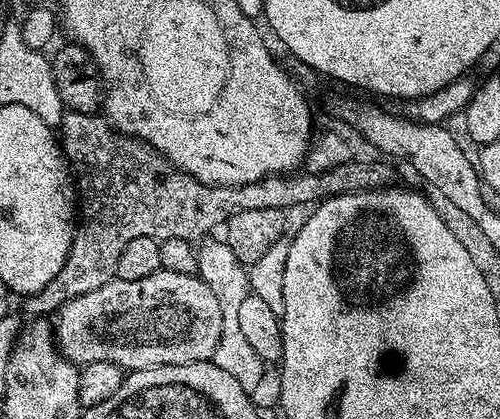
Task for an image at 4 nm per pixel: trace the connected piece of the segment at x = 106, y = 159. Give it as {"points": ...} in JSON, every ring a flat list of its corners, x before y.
{"points":[[62,113,59,145,75,179,75,190,79,195,79,217,75,222,69,255,63,268,59,268,59,272,55,275,55,280,51,280,51,284,47,284,47,288,43,288,39,293,24,299,26,312,33,314,29,316,52,315,60,310,63,303,75,300,75,296,83,296,95,288,103,288,103,284,112,282,119,264,119,252,123,252,123,248,131,244,131,240,139,240,139,236,155,238,158,242,168,238,193,242,212,235,216,231,213,230,216,226,217,229,224,227,231,216,239,216,239,212,251,212,251,208,275,208,289,212,292,211,292,206,308,207,320,199,333,198,336,194,355,190,384,190,401,183,412,183,409,181,417,178,417,169,408,164,402,165,403,168,400,170,397,167,400,165,389,160,374,162,350,160,318,174,290,172,242,186,208,186,185,174,178,166,172,166,165,155,153,150,147,143,140,142,138,138,132,138,129,134,120,134,100,113]]}

